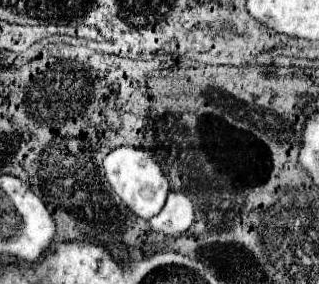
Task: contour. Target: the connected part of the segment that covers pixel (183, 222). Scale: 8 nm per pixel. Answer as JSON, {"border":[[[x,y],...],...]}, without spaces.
{"border":[[[175,193],[167,197],[167,203],[159,215],[155,215],[149,223],[151,229],[165,235],[181,235],[185,233],[195,219],[195,205],[189,195]]]}

